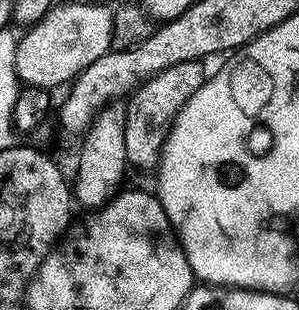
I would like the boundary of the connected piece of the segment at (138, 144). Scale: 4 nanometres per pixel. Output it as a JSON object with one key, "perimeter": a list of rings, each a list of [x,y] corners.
{"perimeter":[[[203,60],[174,63],[174,67],[166,67],[154,76],[147,77],[140,86],[132,90],[127,98],[125,111],[126,155],[129,166],[137,165],[138,168],[149,171],[159,166],[160,152],[164,149],[164,141],[168,138],[172,122],[182,111],[184,104],[204,86],[204,65]]]}

